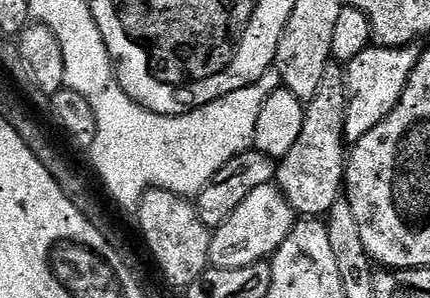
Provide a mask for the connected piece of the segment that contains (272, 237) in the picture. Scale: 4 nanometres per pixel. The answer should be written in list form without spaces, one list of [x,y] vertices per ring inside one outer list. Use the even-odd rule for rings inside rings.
[[[268,183],[259,185],[247,196],[247,201],[227,217],[227,221],[212,232],[209,261],[219,269],[243,269],[252,263],[268,260],[283,245],[291,233],[295,212],[281,188]]]

